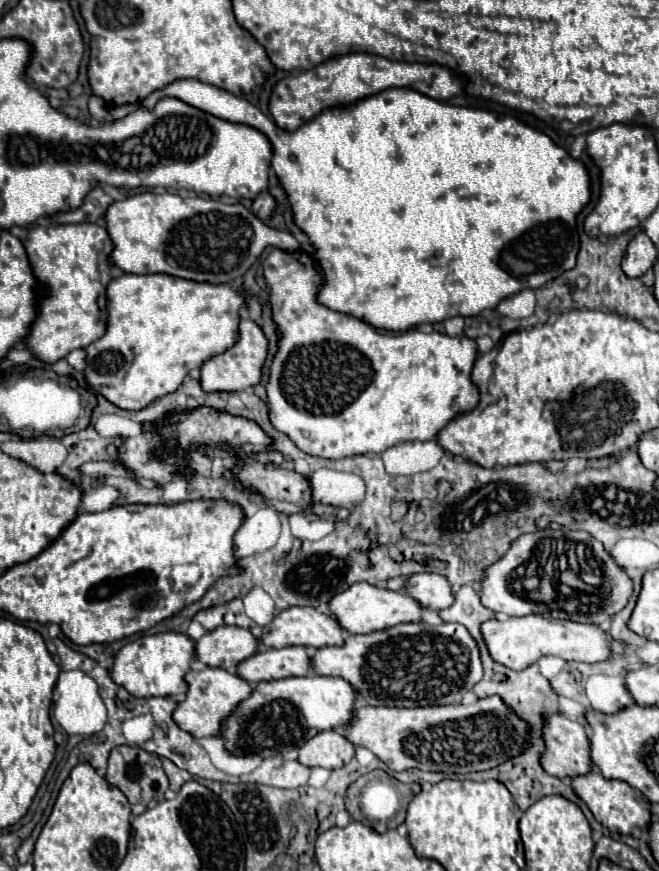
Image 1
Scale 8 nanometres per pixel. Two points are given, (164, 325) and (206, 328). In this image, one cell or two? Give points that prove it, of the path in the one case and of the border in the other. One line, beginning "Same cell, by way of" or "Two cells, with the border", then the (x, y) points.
Same cell, by way of (197, 328)

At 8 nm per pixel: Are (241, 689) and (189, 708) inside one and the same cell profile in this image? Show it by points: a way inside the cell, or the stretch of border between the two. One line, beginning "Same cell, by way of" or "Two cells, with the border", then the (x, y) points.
Same cell, by way of (212, 689), (207, 699)

